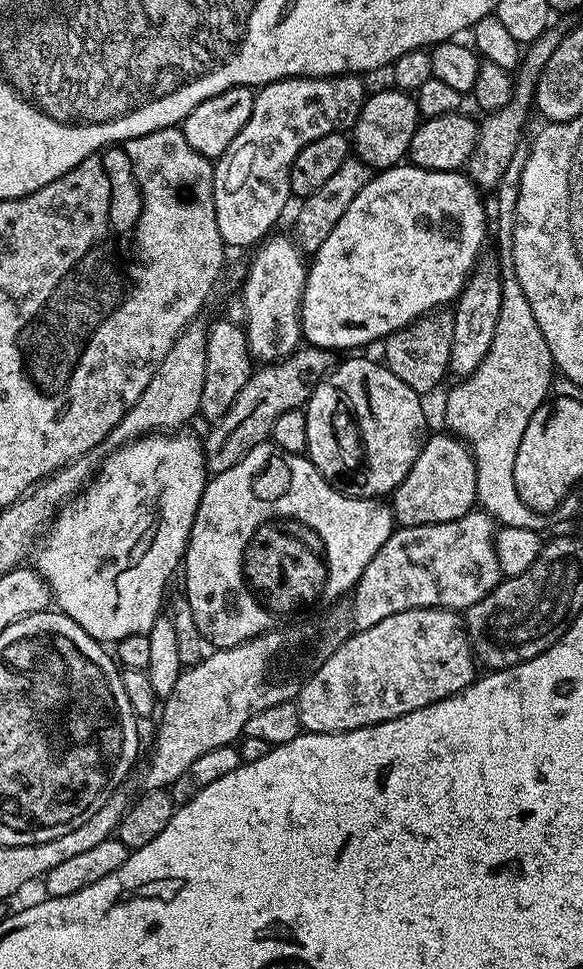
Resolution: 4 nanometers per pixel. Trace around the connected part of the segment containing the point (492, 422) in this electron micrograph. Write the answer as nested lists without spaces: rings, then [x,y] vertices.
[[[521,138],[494,189],[494,240],[496,236],[496,246],[500,250],[498,267],[502,286],[502,306],[498,309],[498,326],[494,326],[494,342],[490,342],[490,350],[486,358],[482,358],[479,369],[457,383],[460,385],[456,388],[456,400],[460,404],[445,406],[444,424],[448,427],[445,429],[457,440],[463,440],[472,452],[476,463],[477,505],[503,527],[521,527],[540,532],[544,530],[547,517],[528,508],[514,486],[514,458],[517,457],[519,443],[530,418],[534,417],[548,396],[544,335],[538,330],[538,322],[534,322],[534,310],[530,310],[530,302],[514,270],[512,231],[516,225],[518,190],[529,147],[529,141]]]

